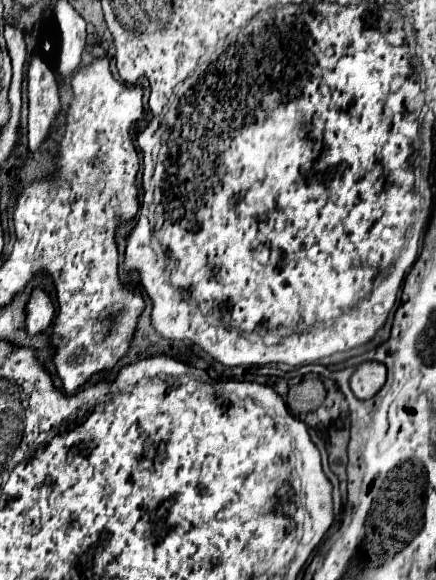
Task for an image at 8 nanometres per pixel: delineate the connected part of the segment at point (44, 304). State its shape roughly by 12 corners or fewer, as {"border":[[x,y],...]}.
{"border":[[34,287],[24,309],[30,337],[46,331],[56,309],[50,293]]}

